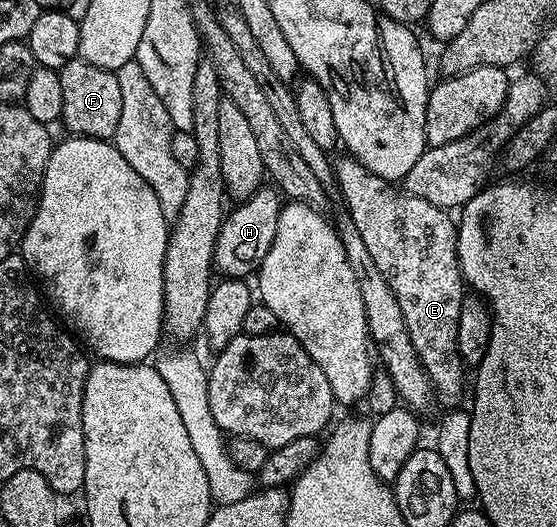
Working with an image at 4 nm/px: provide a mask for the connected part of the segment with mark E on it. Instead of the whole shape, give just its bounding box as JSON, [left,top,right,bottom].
[334,155,465,402]

